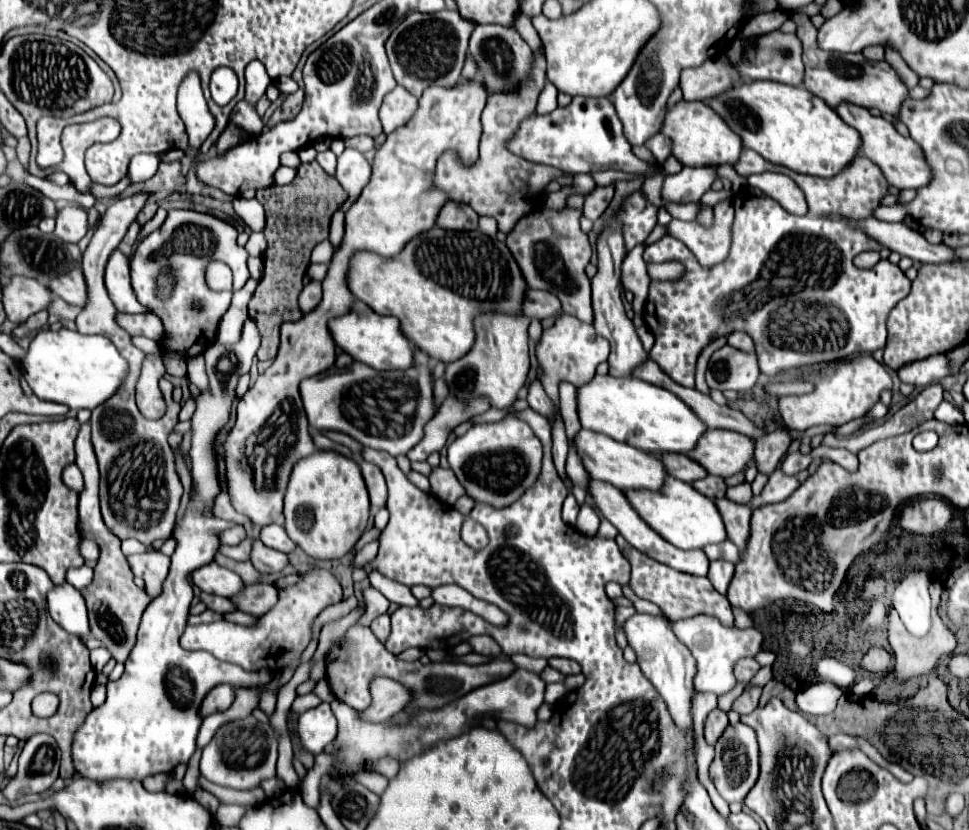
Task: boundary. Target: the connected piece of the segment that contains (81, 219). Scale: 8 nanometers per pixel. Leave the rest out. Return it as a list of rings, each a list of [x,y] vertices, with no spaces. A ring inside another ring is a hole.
[[[77,205],[63,207],[61,211],[57,211],[55,221],[57,221],[57,225],[55,225],[53,233],[61,241],[77,243],[87,233],[87,213],[83,207],[77,207]]]

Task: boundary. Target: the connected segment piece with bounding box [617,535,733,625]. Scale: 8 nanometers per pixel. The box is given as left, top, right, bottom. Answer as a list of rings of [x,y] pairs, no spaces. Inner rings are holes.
[[[617,535],[617,545],[619,545],[621,553],[627,557],[627,561],[631,563],[631,583],[629,585],[631,585],[633,593],[641,599],[647,599],[647,601],[653,601],[655,605],[659,605],[663,609],[663,613],[667,615],[667,619],[677,621],[677,619],[695,617],[695,615],[705,613],[705,615],[719,617],[719,621],[723,625],[733,625],[733,613],[731,613],[731,605],[729,605],[727,597],[717,593],[707,577],[695,577],[695,575],[675,571],[675,569],[647,557],[645,553],[637,551],[621,535]]]

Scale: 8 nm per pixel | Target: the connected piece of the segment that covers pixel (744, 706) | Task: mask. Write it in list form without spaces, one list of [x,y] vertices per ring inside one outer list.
[[[747,687],[733,703],[733,711],[737,711],[739,715],[743,713],[751,713],[757,703],[759,703],[759,697],[761,697],[761,687]]]

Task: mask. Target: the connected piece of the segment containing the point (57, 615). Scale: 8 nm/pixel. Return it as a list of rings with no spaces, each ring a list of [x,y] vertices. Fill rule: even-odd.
[[[67,581],[63,585],[55,585],[51,593],[47,593],[47,607],[53,617],[67,633],[87,639],[89,637],[89,621],[83,595],[75,591]]]

